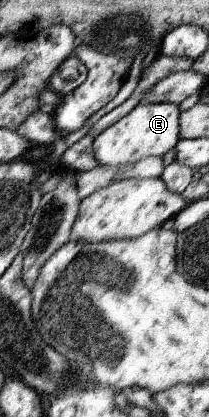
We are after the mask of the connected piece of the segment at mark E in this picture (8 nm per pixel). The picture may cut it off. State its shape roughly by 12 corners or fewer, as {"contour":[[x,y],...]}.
{"contour":[[141,102],[93,138],[98,166],[163,158],[179,106]]}

